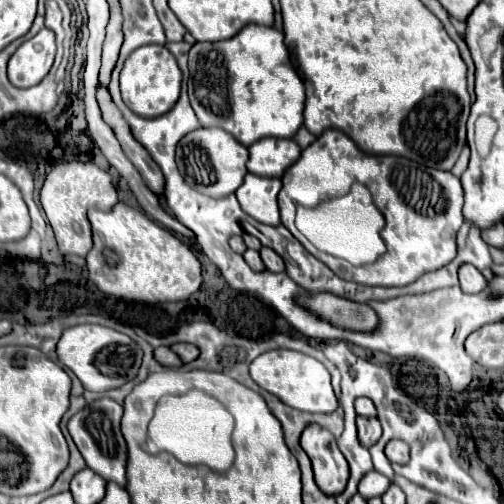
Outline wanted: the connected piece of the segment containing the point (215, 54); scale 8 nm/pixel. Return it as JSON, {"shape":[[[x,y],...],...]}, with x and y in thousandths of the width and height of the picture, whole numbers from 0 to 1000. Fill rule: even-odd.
{"shape":[[[490,50],[454,81],[387,85],[375,101],[375,200],[399,252],[435,252],[498,292],[526,272],[581,272],[601,248],[605,169],[573,117],[562,65]]]}

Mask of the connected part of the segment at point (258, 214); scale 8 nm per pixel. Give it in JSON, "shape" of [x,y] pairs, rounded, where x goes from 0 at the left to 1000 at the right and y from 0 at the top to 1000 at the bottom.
{"shape":[[[490,343],[482,367],[470,375],[470,395],[490,427],[526,446],[554,446],[550,383],[558,379],[558,355],[530,355]]]}

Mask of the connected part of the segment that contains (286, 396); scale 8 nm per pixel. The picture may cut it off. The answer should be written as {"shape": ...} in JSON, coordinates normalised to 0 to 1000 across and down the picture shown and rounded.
{"shape":[[[530,696],[498,720],[498,752],[526,776],[554,788],[565,804],[609,819],[661,819],[673,808],[657,768],[653,736],[629,712],[589,696]]]}

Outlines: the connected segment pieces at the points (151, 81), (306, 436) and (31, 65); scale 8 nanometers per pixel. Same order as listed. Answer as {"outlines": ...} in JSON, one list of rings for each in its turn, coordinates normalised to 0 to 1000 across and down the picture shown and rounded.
{"outlines":[[[[288,89],[268,97],[240,141],[240,192],[248,208],[276,232],[319,232],[343,216],[355,192],[359,137],[343,105],[323,89]]],[[[613,843],[597,863],[597,887],[621,919],[629,966],[653,986],[681,978],[692,950],[692,927],[665,867],[633,843]]],[[[81,58],[69,73],[50,81],[18,117],[14,149],[34,173],[73,169],[101,137],[109,117],[109,65]]]]}

